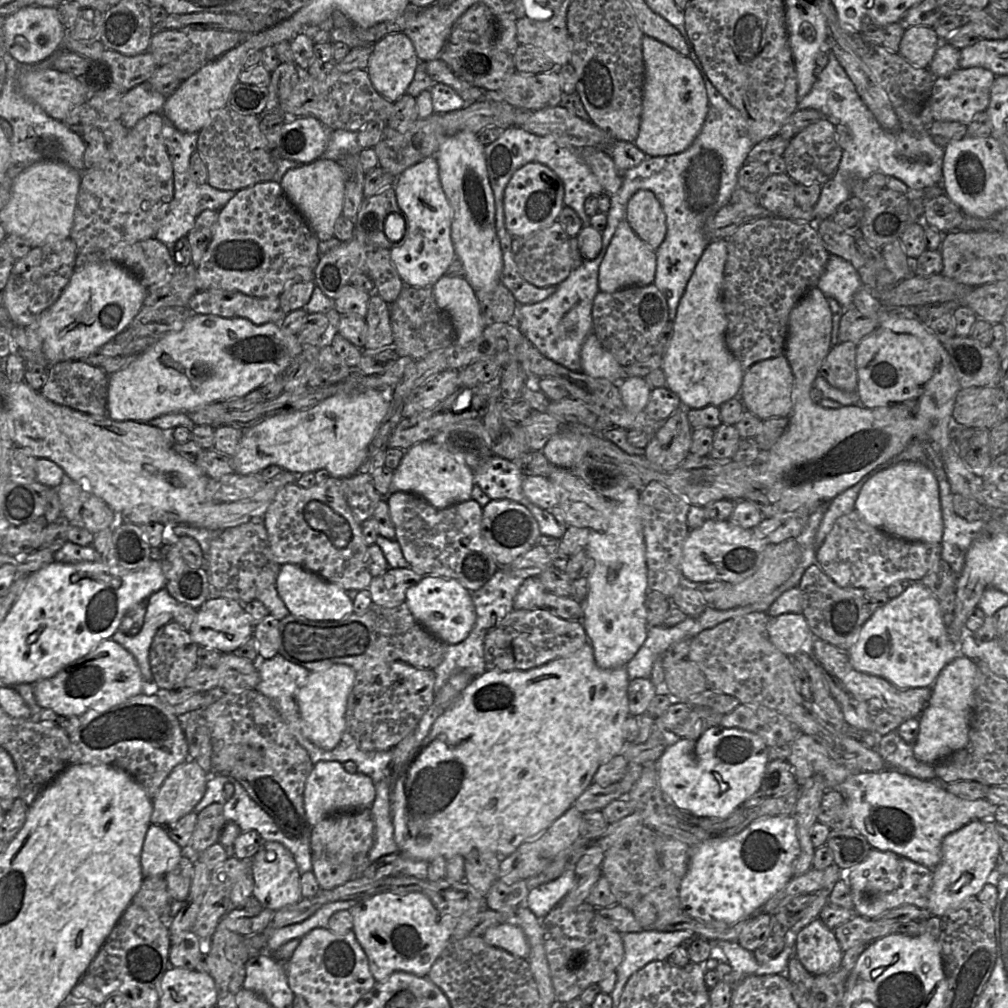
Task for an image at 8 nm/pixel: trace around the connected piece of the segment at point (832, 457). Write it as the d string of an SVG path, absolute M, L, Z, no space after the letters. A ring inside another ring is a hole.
M817 287L811 288L798 301L790 313L784 355L794 376L792 391L793 411L786 431L759 460L760 482L768 500L798 504L798 508L814 508L833 500L846 489L857 484L879 465L900 454L917 436L928 436L928 422L909 411L896 408L867 408L861 404L842 405L830 409L812 401L810 392L822 363L829 354L832 334L832 312L827 296Z

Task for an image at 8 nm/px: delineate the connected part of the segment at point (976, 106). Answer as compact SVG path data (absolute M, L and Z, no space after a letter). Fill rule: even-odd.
M958 68L947 77L935 78L928 106L933 120L954 121L968 125L974 116L987 110L995 75L985 68Z

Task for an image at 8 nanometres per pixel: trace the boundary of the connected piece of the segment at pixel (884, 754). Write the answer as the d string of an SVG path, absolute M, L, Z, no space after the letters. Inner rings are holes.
M896 730L882 737L879 754L890 770L897 770L921 780L937 777L934 766L919 762L914 756L913 744L904 741Z

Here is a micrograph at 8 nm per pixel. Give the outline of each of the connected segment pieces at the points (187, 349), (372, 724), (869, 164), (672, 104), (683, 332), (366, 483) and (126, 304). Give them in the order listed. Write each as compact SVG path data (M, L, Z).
M193 314L183 324L179 330L168 331L158 337L153 345L138 355L129 365L109 375L107 389L107 416L113 420L133 420L137 422L147 422L153 418L167 413L185 413L198 409L202 406L223 402L238 398L247 393L257 390L265 382L281 376L289 367L294 358L302 351L303 346L298 340L297 335L287 334L282 331L279 324L265 323L256 325L250 320L242 317L226 318L216 315Z
M402 661L356 673L353 688L348 696L345 729L340 743L356 746L362 751L387 751L398 745L417 727L434 703L435 679L436 675L432 669L416 668Z
M829 51L827 66L816 77L810 92L799 100L798 109L815 109L834 125L844 123L852 131L852 139L842 152L842 159L834 175L823 185L818 202L813 207L814 225L831 218L838 206L852 196L853 181L865 181L874 173L893 176L911 190L923 190L942 184L944 148L934 143L929 129L920 132L885 130L859 96L853 82Z
M644 35L643 104L639 134L634 144L648 157L685 151L700 132L708 114L708 96L694 62L666 44Z
M719 239L708 243L679 302L674 320L674 334L663 355L660 369L665 374L666 387L679 396L682 406L686 409L700 409L706 406L720 407L728 400L737 397L742 386L744 370L728 348L725 339L728 321L722 302L722 287L727 257L727 239Z
M367 472L345 478L343 489L348 506L359 524L373 516L378 502L383 498L374 486L373 476Z
M111 261L84 262L73 272L59 298L32 328L40 337L48 367L68 360L82 360L128 327L143 306L147 288L125 267Z

